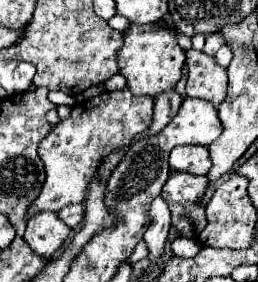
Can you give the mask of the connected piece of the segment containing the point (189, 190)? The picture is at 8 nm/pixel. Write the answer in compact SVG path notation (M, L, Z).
M172 171L162 187L160 197L166 199L172 215L172 225L182 237L198 239L202 227L206 225L204 207L200 205L206 193L206 185L206 177Z

